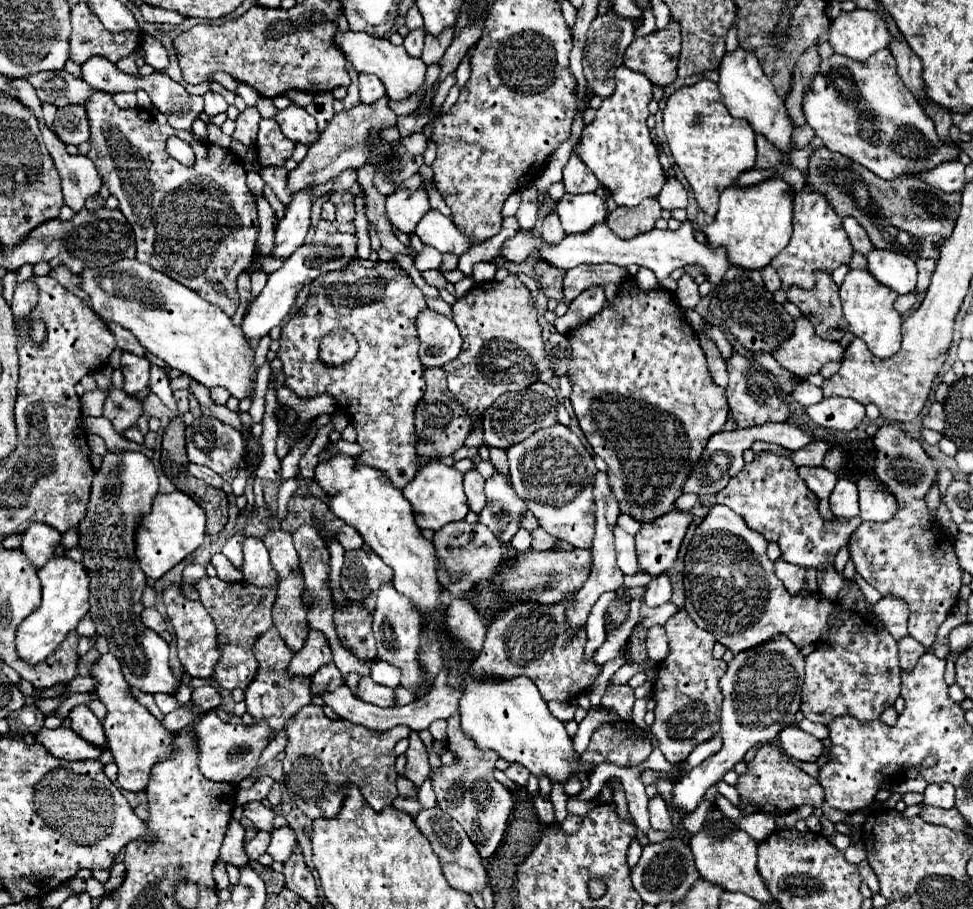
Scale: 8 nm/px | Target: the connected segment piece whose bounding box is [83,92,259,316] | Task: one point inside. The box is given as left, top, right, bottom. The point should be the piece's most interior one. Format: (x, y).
(199, 225)

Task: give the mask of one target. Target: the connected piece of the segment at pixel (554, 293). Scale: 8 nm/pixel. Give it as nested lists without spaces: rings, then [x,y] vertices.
[[[543,260],[537,262],[535,266],[535,274],[539,278],[539,286],[543,290],[543,294],[547,298],[555,298],[555,300],[563,300],[563,276],[565,276],[565,270],[559,270],[559,268],[551,268],[547,264],[543,264]]]

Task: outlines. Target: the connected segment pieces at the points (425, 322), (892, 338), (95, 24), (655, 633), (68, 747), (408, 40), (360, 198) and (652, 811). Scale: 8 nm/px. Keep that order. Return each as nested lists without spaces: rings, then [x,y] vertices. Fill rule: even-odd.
[[[425,308],[417,316],[419,334],[419,358],[423,366],[443,366],[455,360],[461,352],[461,334],[453,320]]]
[[[849,270],[845,282],[841,284],[845,320],[849,322],[851,332],[861,338],[877,358],[891,358],[901,346],[901,314],[893,308],[897,296],[897,292],[877,282],[867,270]]]
[[[77,2],[71,10],[73,36],[71,36],[71,60],[83,64],[91,56],[103,56],[111,62],[133,54],[141,40],[135,32],[109,32],[85,2]]]
[[[651,626],[647,630],[647,658],[651,658],[653,662],[661,662],[669,648],[667,648],[667,636],[665,636],[665,628],[663,626]]]
[[[41,728],[35,734],[37,744],[45,744],[49,748],[51,756],[57,756],[59,760],[89,760],[99,758],[101,750],[83,740],[79,734],[75,734],[71,728]]]
[[[411,30],[407,36],[405,36],[405,50],[409,56],[413,58],[419,58],[421,56],[421,50],[423,50],[423,36],[425,36],[425,30]]]
[[[365,190],[355,197],[356,216],[354,219],[355,236],[357,238],[357,255],[361,259],[368,259],[371,253],[370,236],[368,231],[368,221],[364,212],[364,204],[367,198]]]
[[[655,796],[649,800],[649,818],[651,818],[651,828],[661,830],[661,832],[673,832],[675,824],[671,822],[669,810],[665,806],[665,800],[661,796]]]

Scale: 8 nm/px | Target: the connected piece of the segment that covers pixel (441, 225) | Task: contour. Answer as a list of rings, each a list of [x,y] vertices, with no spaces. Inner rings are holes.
[[[437,210],[427,212],[413,232],[423,244],[437,248],[441,254],[453,252],[455,256],[463,256],[475,244],[465,232],[461,232],[453,224],[451,218],[439,214]]]

